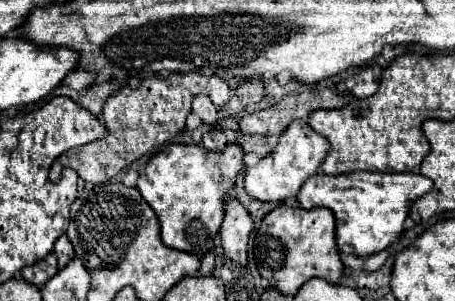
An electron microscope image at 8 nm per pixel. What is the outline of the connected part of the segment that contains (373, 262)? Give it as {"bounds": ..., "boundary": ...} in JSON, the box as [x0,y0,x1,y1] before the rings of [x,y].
{"bounds":[363,249,389,271],"boundary":[[[383,249],[381,253],[377,253],[377,255],[373,255],[373,257],[367,257],[365,259],[365,263],[363,263],[363,267],[367,269],[367,271],[375,271],[375,269],[379,269],[383,263],[385,263],[385,259],[389,257],[389,249]]]}

